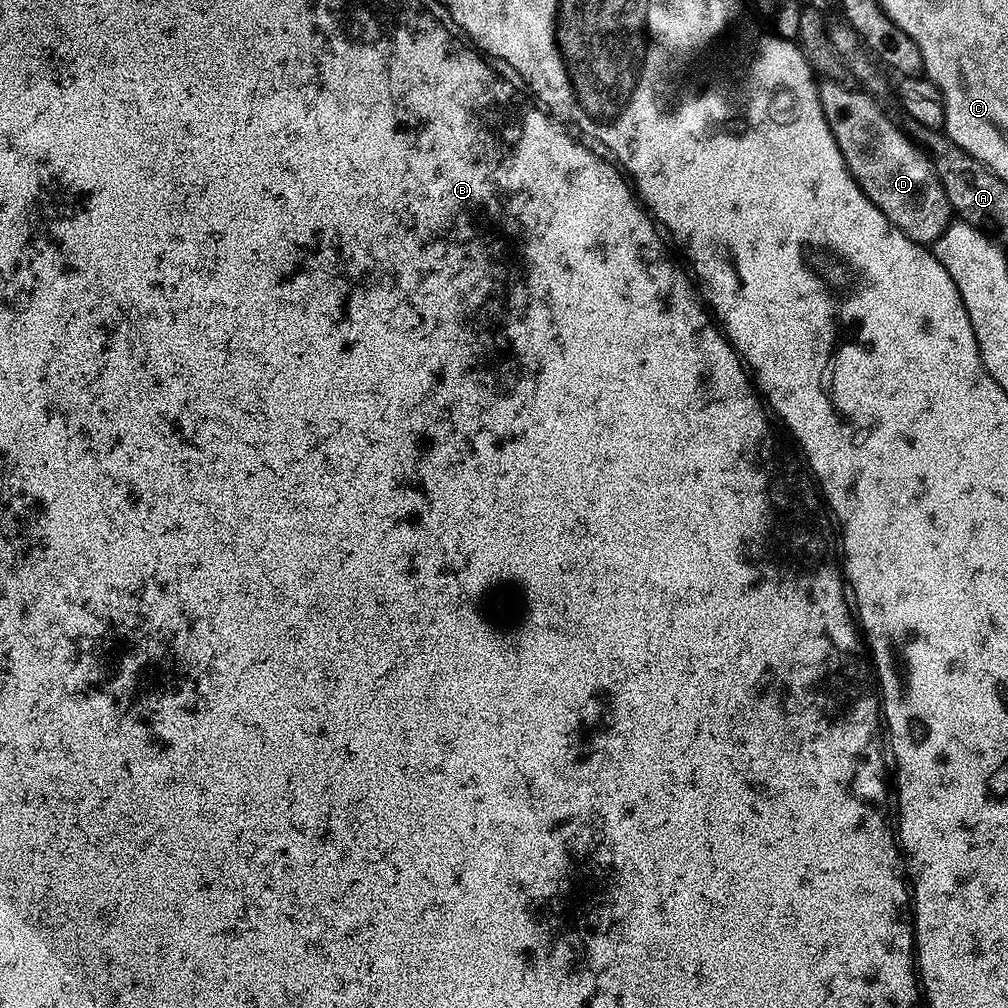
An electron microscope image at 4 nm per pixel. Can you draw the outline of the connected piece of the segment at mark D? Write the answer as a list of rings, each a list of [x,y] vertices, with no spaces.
[[[824,82],[819,89],[826,122],[838,142],[838,150],[842,150],[848,173],[855,178],[866,198],[870,198],[902,234],[925,246],[935,244],[954,216],[936,167],[925,149],[884,113],[883,106],[874,97],[864,92],[851,92],[844,86],[840,82]]]

